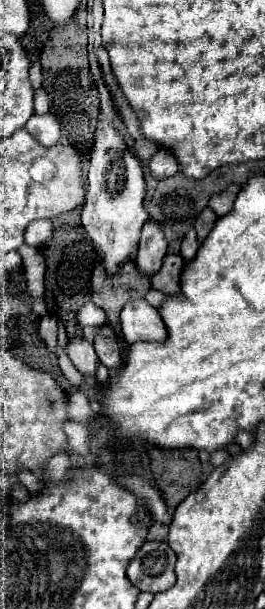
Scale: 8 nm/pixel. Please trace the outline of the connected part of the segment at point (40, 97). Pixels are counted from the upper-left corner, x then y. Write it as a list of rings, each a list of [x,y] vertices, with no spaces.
[[[37,88],[35,90],[35,112],[49,112],[49,98],[47,98],[47,92],[45,88]]]

